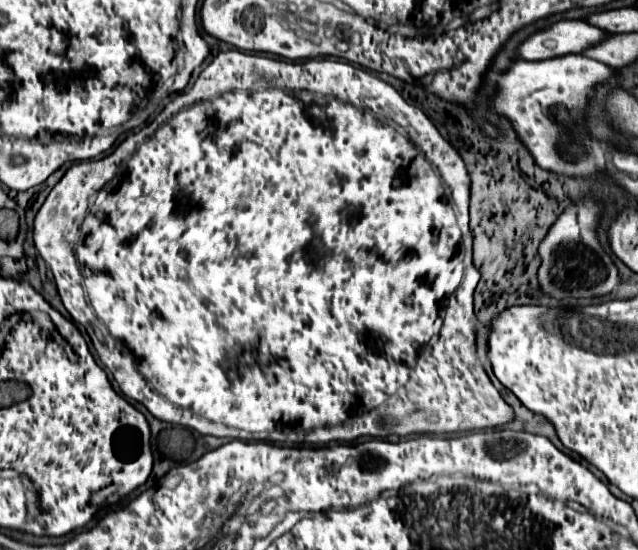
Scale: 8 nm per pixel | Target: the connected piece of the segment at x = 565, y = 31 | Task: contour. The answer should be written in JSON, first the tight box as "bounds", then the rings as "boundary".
{"bounds":[517,20,605,60],"boundary":[[[561,20],[533,36],[529,36],[517,50],[523,60],[547,60],[567,54],[581,54],[581,48],[589,44],[601,44],[605,40],[605,30],[581,22],[581,20]]]}

